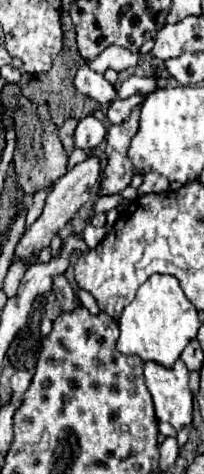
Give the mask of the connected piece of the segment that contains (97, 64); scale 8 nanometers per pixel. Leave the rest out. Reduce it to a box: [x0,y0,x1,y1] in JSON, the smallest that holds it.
[88,45,136,73]

